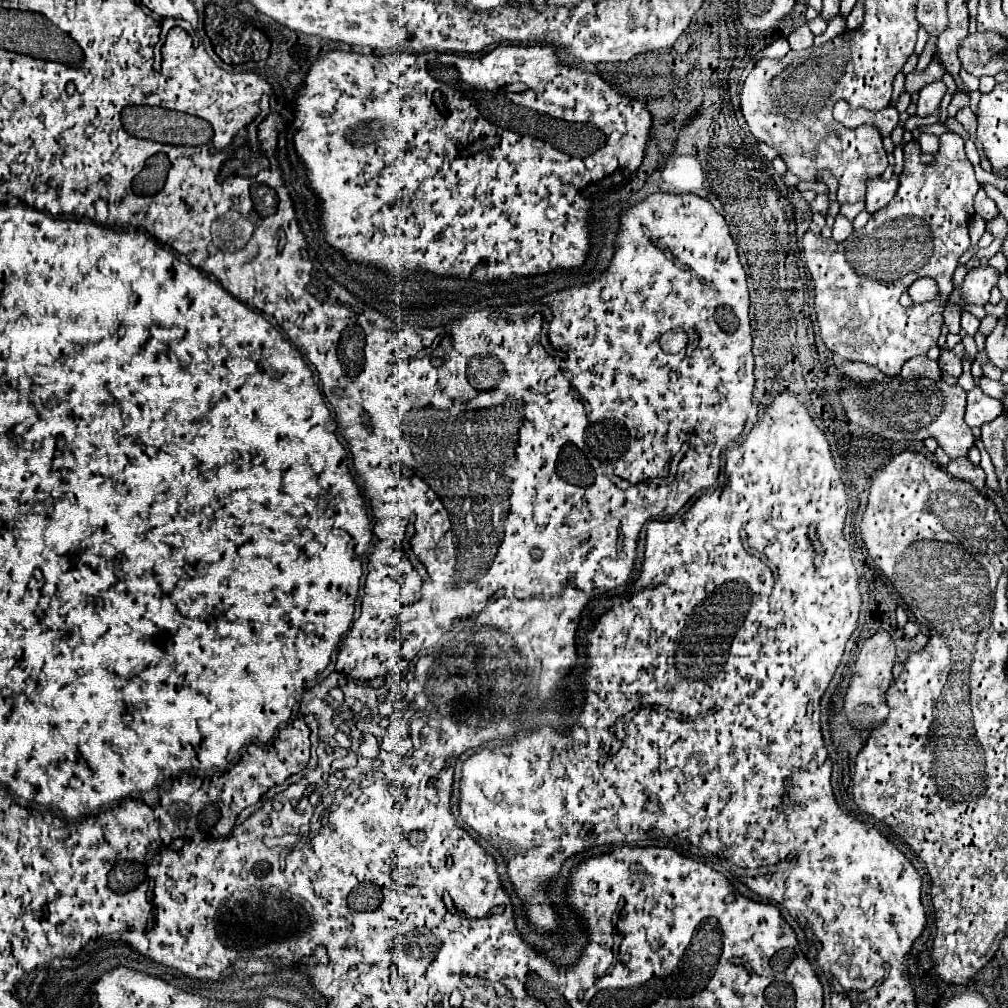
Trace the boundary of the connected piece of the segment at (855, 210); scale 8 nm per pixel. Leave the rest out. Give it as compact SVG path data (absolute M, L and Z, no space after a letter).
M858 202L853 204L842 204L840 206L840 213L841 215L845 215L849 221L853 221L861 211L865 209L865 203L864 202Z

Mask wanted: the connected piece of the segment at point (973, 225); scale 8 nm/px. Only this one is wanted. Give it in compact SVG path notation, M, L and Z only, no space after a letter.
M973 215L971 217L971 221L969 221L969 233L971 233L973 245L977 245L979 239L981 239L981 235L985 233L985 221L979 215Z

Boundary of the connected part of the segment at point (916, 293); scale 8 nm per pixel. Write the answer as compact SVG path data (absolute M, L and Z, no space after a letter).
M921 277L917 279L911 289L909 289L909 297L915 301L915 303L923 303L923 301L929 301L937 295L937 285L933 279L929 277Z

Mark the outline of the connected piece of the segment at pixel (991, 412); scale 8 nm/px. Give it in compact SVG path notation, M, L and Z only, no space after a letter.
M975 387L967 393L967 413L965 423L973 427L981 427L993 419L997 419L1003 413L1003 405L999 399L993 399L981 391L981 387Z

